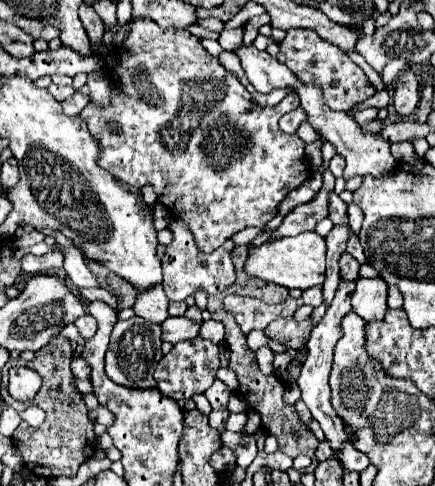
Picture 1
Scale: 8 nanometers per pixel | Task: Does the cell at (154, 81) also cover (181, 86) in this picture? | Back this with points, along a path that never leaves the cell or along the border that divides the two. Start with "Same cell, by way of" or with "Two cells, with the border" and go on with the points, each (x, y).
Same cell, by way of (168, 90)

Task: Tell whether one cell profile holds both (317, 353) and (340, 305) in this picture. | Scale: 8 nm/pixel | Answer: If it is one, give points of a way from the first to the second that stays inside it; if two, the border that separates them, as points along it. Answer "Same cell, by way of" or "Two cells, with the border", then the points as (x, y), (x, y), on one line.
Same cell, by way of (313, 340)

